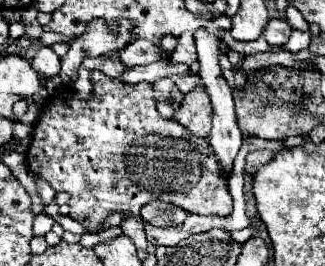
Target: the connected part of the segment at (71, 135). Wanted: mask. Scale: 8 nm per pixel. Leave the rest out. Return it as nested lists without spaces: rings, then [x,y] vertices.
[[[92,71],[90,81],[94,89],[88,99],[80,99],[70,87],[60,89],[66,93],[54,93],[46,97],[42,105],[42,117],[34,125],[30,149],[26,153],[28,167],[34,177],[48,181],[54,191],[66,191],[72,195],[72,219],[80,221],[90,233],[94,233],[104,223],[108,213],[140,213],[142,205],[152,199],[182,205],[182,209],[196,215],[232,213],[232,197],[226,181],[222,181],[218,173],[218,161],[210,149],[210,143],[202,137],[186,133],[182,125],[174,125],[174,121],[164,119],[154,109],[154,99],[148,95],[150,83],[126,85],[118,79],[108,79],[100,71]]]

